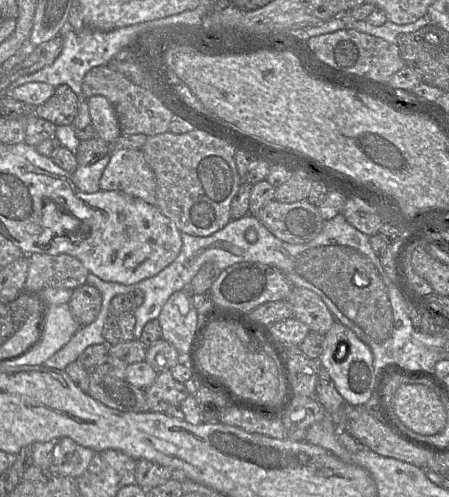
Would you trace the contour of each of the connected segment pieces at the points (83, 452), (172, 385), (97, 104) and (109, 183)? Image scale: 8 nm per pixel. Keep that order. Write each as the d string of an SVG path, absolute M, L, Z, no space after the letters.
M69 437L61 438L55 451L52 469L58 476L78 478L88 467L95 452Z
M171 370L159 373L155 382L145 389L145 394L149 412L161 413L181 404L189 396L185 384L176 381Z
M96 95L87 98L91 125L97 136L106 143L114 142L120 135L120 128L115 109L103 96Z
M112 150L99 186L101 190L120 191L156 206L156 178L141 150Z

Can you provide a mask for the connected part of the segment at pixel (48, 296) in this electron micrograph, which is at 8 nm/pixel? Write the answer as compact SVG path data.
M46 288L34 297L43 305L39 337L25 354L6 365L42 365L70 341L80 328L69 309L71 295L69 289Z

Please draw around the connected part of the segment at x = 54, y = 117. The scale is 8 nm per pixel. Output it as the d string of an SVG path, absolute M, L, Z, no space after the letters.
M59 85L52 96L34 109L34 115L56 126L72 125L78 113L78 97L67 85Z

